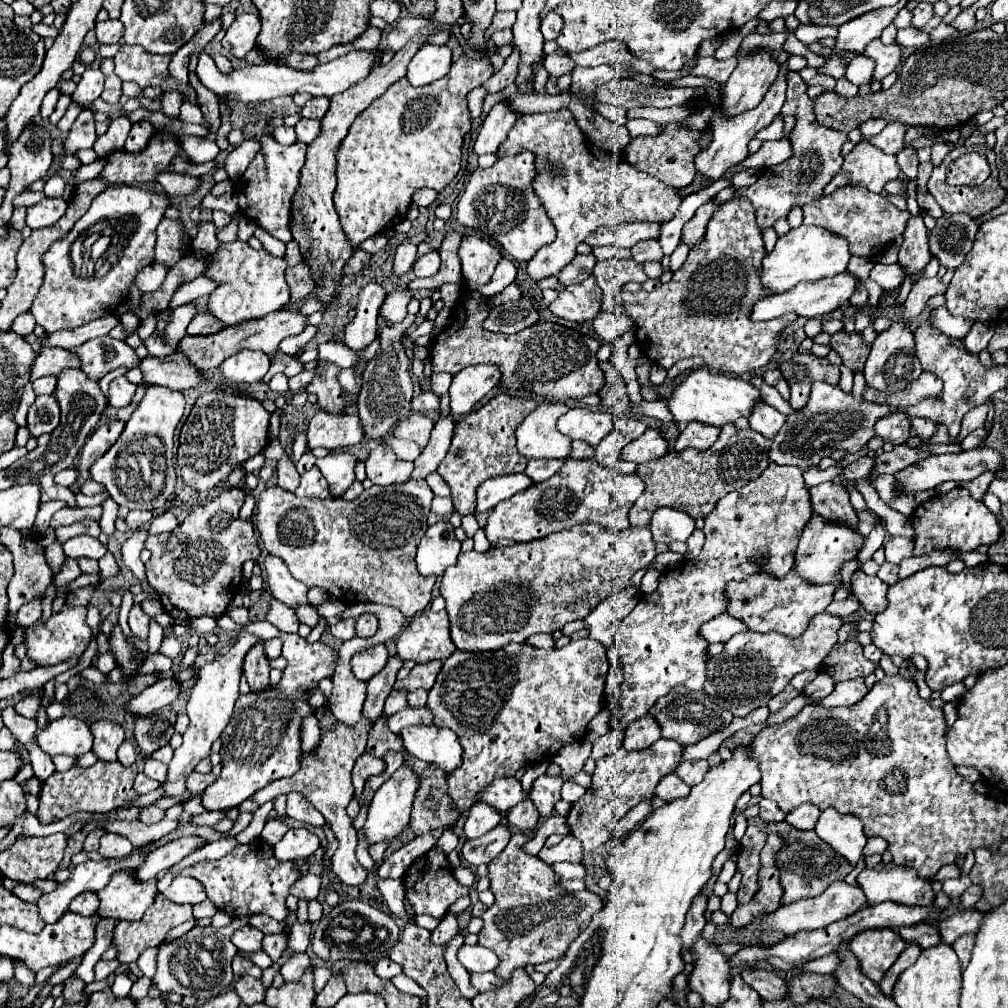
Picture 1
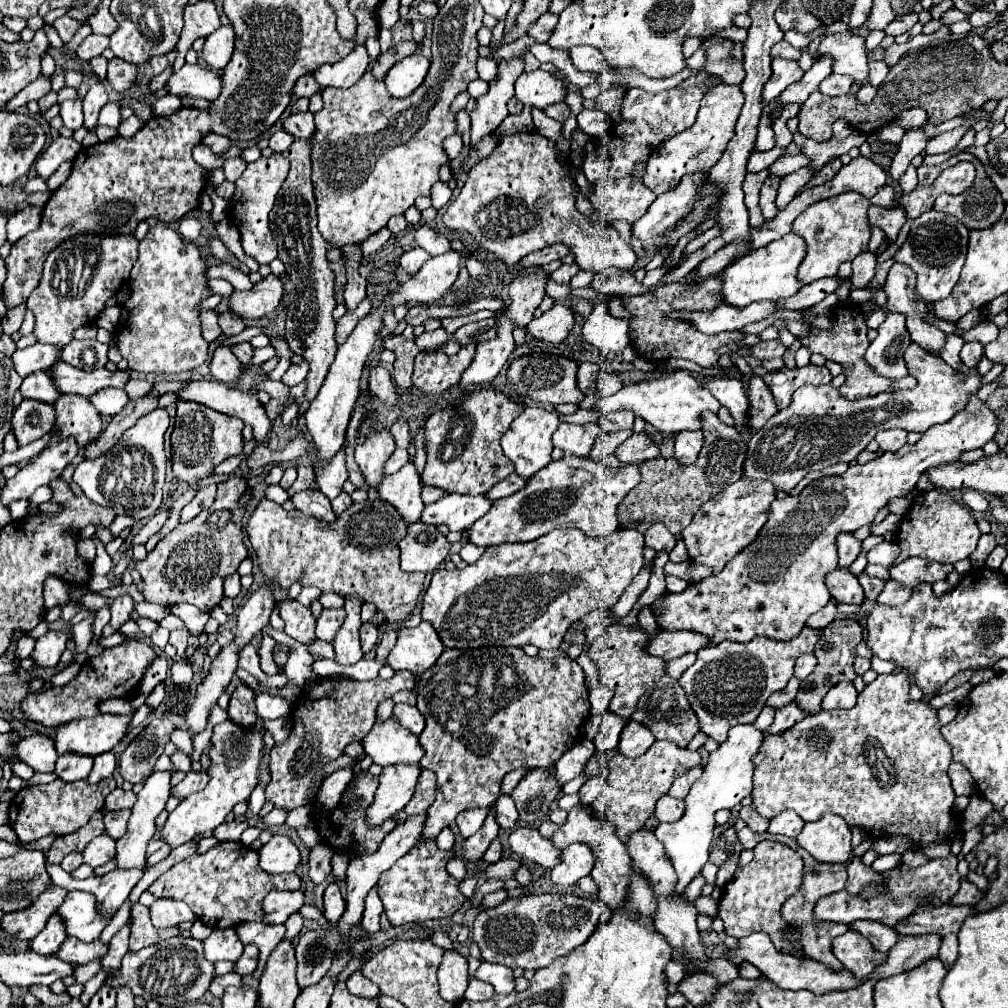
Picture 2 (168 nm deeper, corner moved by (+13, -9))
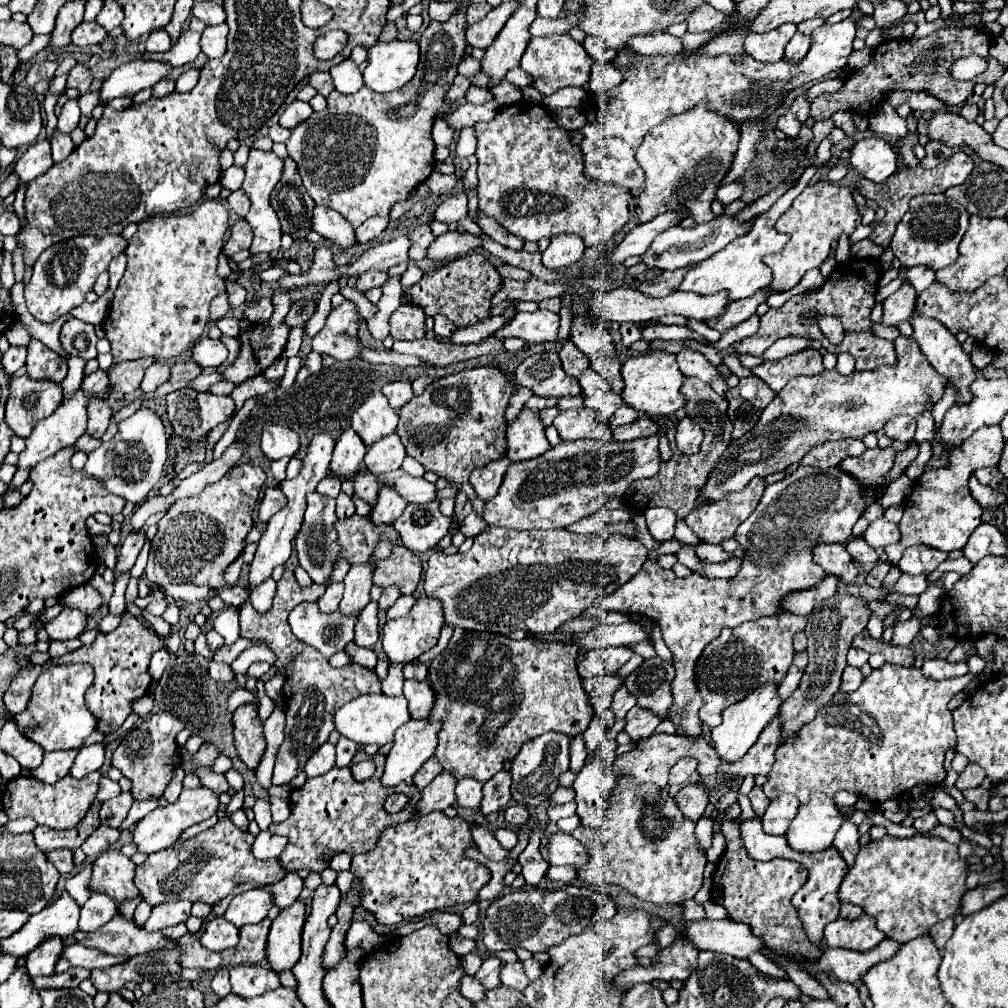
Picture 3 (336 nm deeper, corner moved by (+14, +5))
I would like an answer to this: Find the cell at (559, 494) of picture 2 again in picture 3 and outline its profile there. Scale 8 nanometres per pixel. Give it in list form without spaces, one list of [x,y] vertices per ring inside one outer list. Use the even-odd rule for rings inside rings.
[[[658,436],[632,442],[564,440],[536,460],[524,460],[524,464],[512,462],[500,492],[484,504],[482,518],[488,526],[510,530],[570,526],[600,510],[608,500],[624,496],[632,480],[654,476],[658,460]]]

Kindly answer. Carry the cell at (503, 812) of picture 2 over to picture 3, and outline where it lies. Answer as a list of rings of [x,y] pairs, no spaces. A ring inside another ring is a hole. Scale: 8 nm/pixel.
[[[508,804],[502,816],[508,824],[524,824],[528,820],[528,810],[524,808],[524,804]]]

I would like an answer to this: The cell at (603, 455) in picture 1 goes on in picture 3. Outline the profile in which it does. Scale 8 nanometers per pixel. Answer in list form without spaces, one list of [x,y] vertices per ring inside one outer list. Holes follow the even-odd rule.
[[[620,406],[614,414],[612,414],[612,418],[610,418],[610,426],[614,428],[614,426],[620,426],[620,424],[630,424],[630,422],[634,422],[636,418],[638,418],[640,414],[632,408],[632,406]]]

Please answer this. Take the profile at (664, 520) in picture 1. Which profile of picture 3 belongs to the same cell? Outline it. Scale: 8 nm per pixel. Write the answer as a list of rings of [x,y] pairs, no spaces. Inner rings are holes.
[[[648,508],[644,512],[646,524],[650,534],[658,540],[672,540],[674,538],[674,524],[676,524],[676,514],[670,508]]]

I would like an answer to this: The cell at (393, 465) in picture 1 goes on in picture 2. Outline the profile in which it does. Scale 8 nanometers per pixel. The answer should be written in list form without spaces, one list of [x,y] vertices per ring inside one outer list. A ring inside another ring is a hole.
[[[389,428],[377,430],[369,434],[363,442],[355,446],[355,462],[359,464],[365,480],[371,488],[377,488],[383,478],[383,466],[385,460],[395,450],[395,438],[389,432]]]

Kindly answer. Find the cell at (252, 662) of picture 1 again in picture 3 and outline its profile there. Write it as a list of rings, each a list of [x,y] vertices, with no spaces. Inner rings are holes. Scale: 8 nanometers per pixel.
[[[242,704],[232,714],[234,724],[234,744],[238,750],[240,760],[250,768],[256,770],[266,742],[262,734],[262,720],[258,718],[258,706],[256,704]]]

